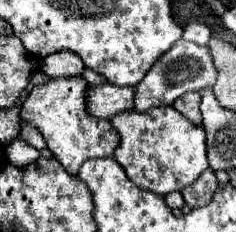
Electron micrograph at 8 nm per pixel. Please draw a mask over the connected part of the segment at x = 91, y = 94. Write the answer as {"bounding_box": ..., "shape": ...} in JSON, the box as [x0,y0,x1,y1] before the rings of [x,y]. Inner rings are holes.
{"bounding_box":[86,84,134,120],"shape":[[[98,84],[86,88],[86,112],[94,118],[110,120],[118,112],[130,110],[134,104],[134,88],[130,86],[114,86],[114,84]]]}

